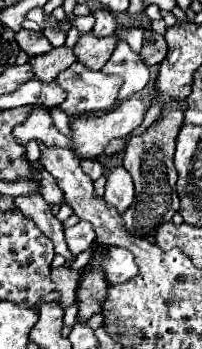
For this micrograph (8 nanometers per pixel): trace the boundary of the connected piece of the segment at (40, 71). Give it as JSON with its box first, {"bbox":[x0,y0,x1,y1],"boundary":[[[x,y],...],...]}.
{"bbox":[31,47,77,83],"boundary":[[[55,47],[51,53],[45,55],[37,55],[31,59],[33,65],[33,73],[37,79],[49,83],[53,81],[61,71],[65,71],[67,67],[71,67],[77,61],[75,53],[71,47]]]}

